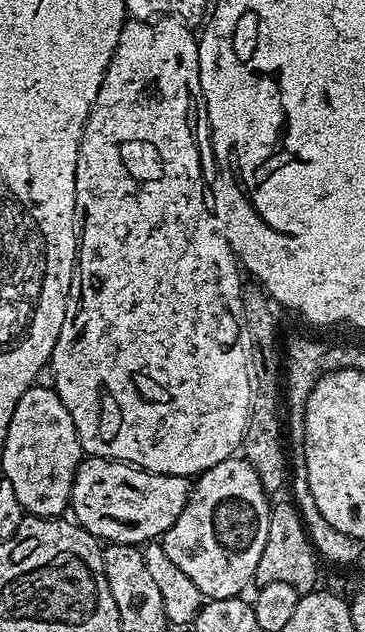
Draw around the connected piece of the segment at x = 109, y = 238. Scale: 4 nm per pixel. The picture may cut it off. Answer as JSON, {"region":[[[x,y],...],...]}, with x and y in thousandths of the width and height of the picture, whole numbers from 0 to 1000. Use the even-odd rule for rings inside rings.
{"region":[[[447,25],[405,35],[375,32],[348,33],[329,51],[329,63],[318,82],[290,109],[285,127],[274,133],[274,146],[263,152],[258,168],[247,172],[247,182],[236,191],[236,207],[225,210],[225,226],[214,236],[214,258],[208,259],[208,323],[219,334],[219,381],[214,384],[214,411],[208,416],[208,438],[197,454],[189,478],[181,479],[181,498],[175,513],[164,519],[164,532],[153,538],[153,551],[137,565],[137,576],[153,582],[153,611],[164,633],[175,633],[175,646],[197,658],[197,671],[208,671],[214,699],[238,720],[263,725],[301,725],[312,731],[345,731],[356,737],[381,737],[386,744],[411,744],[419,750],[468,750],[496,756],[521,756],[553,750],[570,741],[592,741],[614,728],[644,723],[647,714],[660,707],[674,679],[682,671],[685,633],[679,604],[679,571],[674,565],[674,544],[666,535],[666,495],[663,465],[668,457],[666,429],[630,383],[619,377],[619,366],[603,356],[603,345],[575,334],[564,321],[564,275],[589,274],[592,258],[586,255],[586,236],[575,220],[575,198],[570,196],[570,177],[559,146],[548,139],[548,89],[542,87],[542,60],[518,40],[499,30],[474,25]]]}

